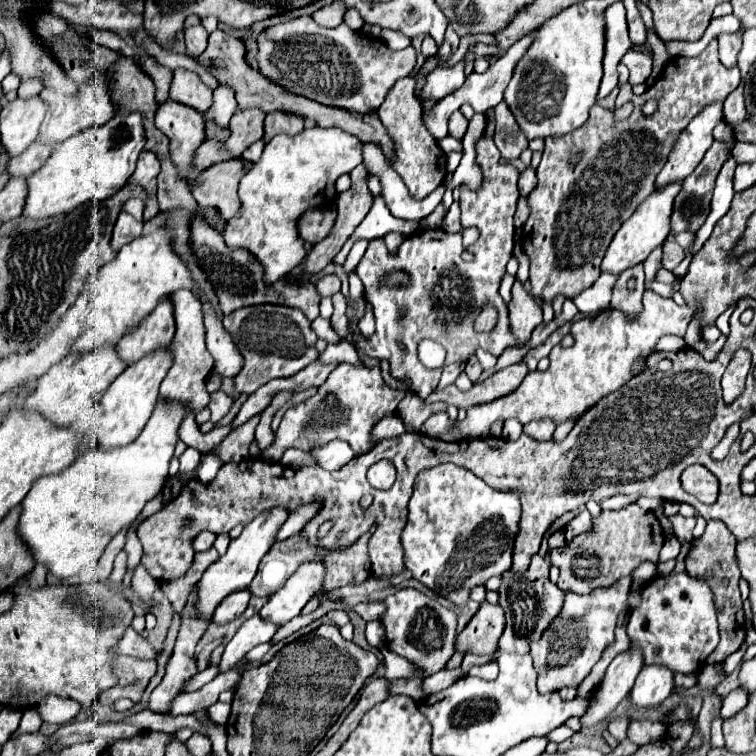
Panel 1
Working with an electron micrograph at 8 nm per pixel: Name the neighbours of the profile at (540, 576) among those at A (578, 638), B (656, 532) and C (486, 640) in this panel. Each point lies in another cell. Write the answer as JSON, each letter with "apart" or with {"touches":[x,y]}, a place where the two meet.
{"A":{"touches":[548,624]},"B":{"touches":[560,587]},"C":{"touches":[504,626]}}

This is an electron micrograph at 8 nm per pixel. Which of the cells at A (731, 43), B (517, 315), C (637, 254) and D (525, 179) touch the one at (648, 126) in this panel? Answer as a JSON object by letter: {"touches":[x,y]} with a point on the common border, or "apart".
{"A":{"touches":[719,58]},"B":{"touches":[533,296]},"C":{"touches":[620,227]},"D":{"touches":[536,184]}}

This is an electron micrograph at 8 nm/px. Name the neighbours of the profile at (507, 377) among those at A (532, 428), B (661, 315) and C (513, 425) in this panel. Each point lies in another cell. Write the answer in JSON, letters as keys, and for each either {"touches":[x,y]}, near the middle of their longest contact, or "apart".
{"A":"apart","B":{"touches":[499,397]},"C":"apart"}

